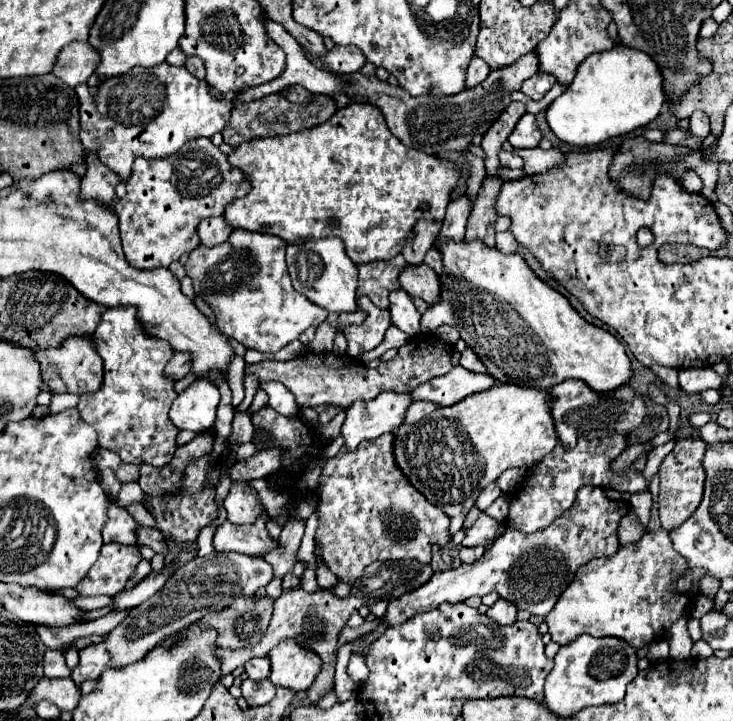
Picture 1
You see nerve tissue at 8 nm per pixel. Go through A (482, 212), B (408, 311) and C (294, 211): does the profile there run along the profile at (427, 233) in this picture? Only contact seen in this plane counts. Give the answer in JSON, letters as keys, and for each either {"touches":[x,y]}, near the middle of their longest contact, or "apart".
{"A":"apart","B":"apart","C":{"touches":[414,227]}}

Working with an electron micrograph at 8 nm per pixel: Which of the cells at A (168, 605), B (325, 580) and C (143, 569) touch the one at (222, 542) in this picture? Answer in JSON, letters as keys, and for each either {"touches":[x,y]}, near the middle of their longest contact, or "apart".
{"A":{"touches":[239,552]},"B":"apart","C":"apart"}

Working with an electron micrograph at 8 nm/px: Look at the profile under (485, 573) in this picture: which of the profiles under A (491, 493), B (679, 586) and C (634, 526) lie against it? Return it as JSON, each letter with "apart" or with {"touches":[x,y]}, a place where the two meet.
{"A":"apart","B":{"touches":[575,575]},"C":{"touches":[618,526]}}

